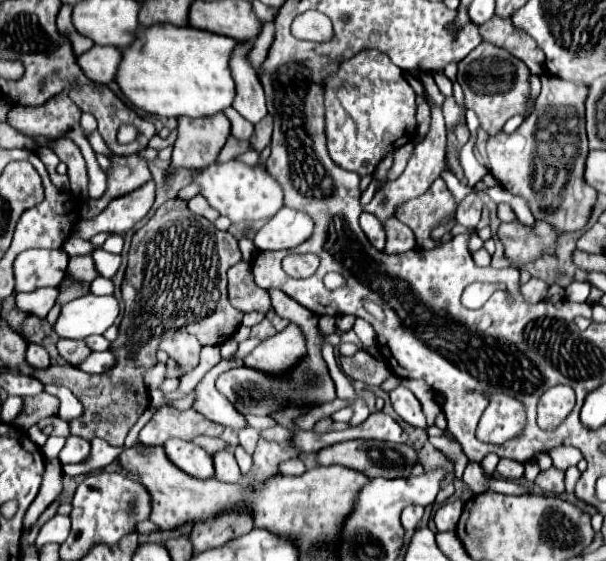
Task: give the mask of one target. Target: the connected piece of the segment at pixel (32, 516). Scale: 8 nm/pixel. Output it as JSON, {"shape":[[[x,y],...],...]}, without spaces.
{"shape":[[[48,459],[46,461],[46,471],[44,471],[44,479],[40,485],[40,493],[38,497],[32,501],[30,509],[26,511],[24,517],[24,533],[30,531],[30,527],[36,523],[36,519],[44,513],[44,509],[58,499],[62,491],[62,465],[58,459]]]}

